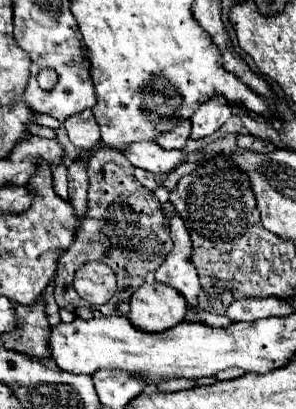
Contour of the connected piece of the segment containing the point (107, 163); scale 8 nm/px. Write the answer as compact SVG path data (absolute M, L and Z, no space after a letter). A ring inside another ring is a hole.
M97 148L87 160L89 174L89 198L87 214L79 220L73 244L63 252L57 266L55 302L59 308L73 312L79 318L105 318L105 316L127 316L129 298L141 286L139 272L155 270L155 230L169 230L165 216L157 206L157 196L147 190L133 174L131 162L123 158L119 150ZM87 260L113 260L113 270L119 282L115 296L105 306L93 306L85 302L73 288L75 270Z

